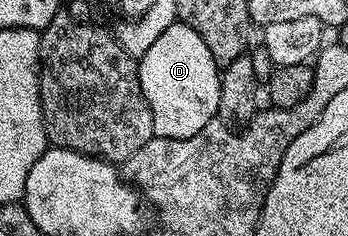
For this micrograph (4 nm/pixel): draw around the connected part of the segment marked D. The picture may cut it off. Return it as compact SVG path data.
M176 21L147 48L147 52L141 59L137 67L139 80L141 81L141 91L147 100L147 104L153 113L153 133L158 138L190 138L198 134L206 124L214 121L218 117L219 108L219 88L221 87L221 75L217 62L211 56L211 51L207 49L207 44L203 44L203 36L195 32L183 21Z

